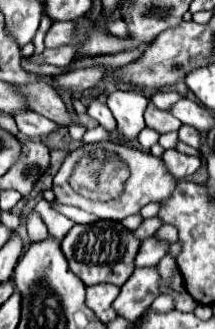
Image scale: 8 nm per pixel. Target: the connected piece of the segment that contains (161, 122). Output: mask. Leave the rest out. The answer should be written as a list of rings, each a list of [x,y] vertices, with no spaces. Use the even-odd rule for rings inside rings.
[[[152,100],[144,112],[145,124],[148,124],[150,128],[156,130],[160,134],[169,132],[176,132],[182,122],[178,118],[174,118],[168,111],[163,111],[154,106]]]

